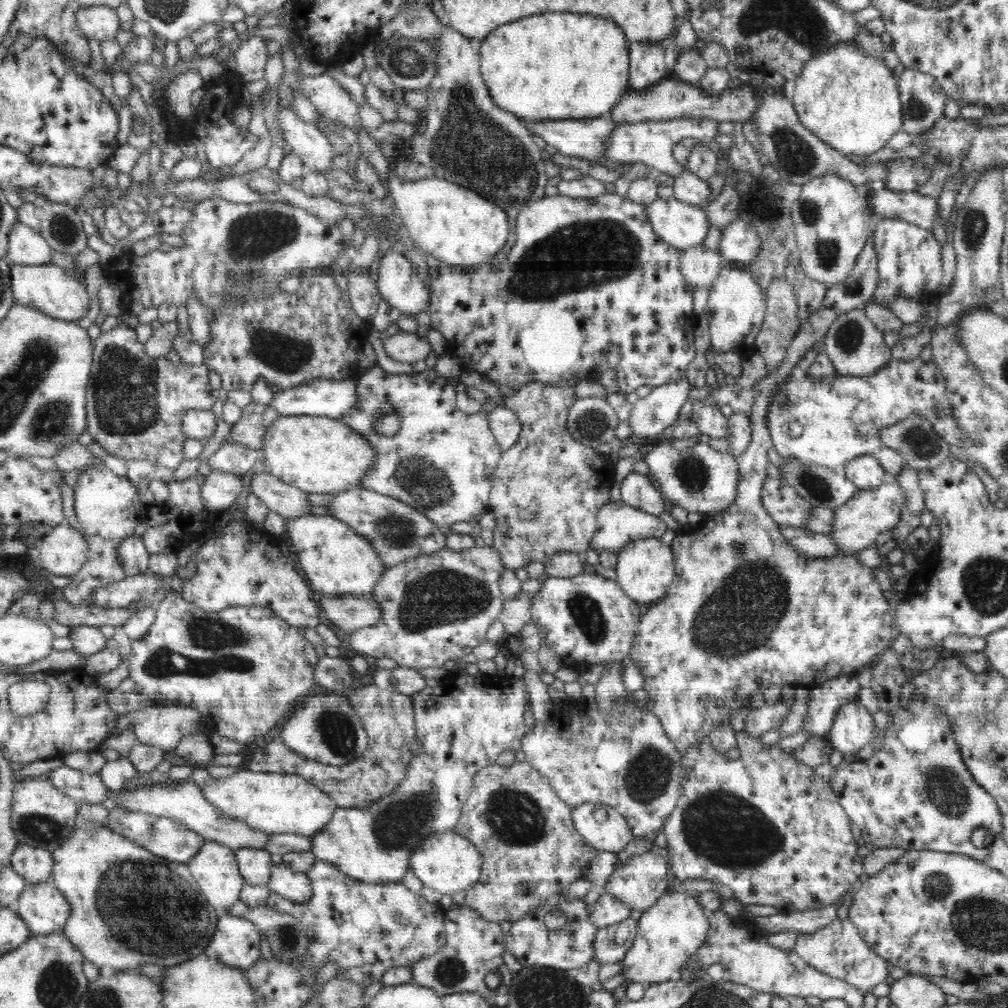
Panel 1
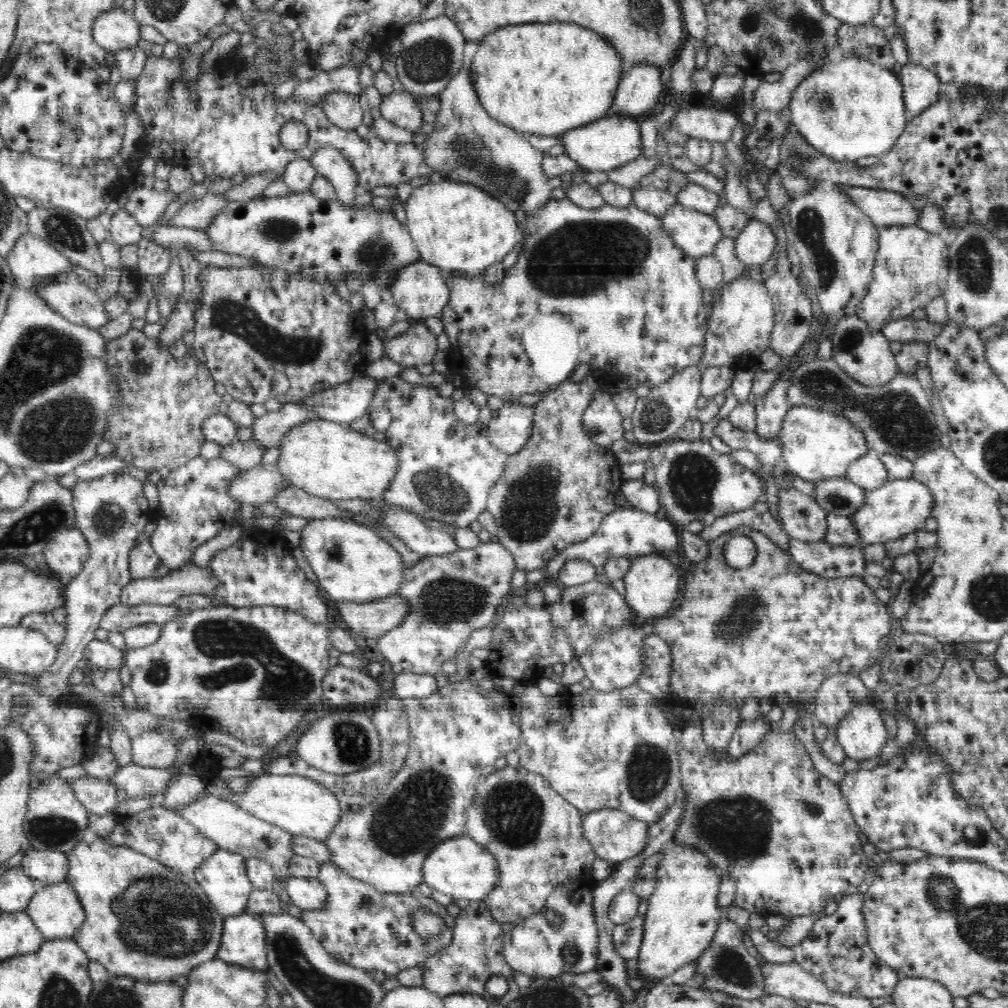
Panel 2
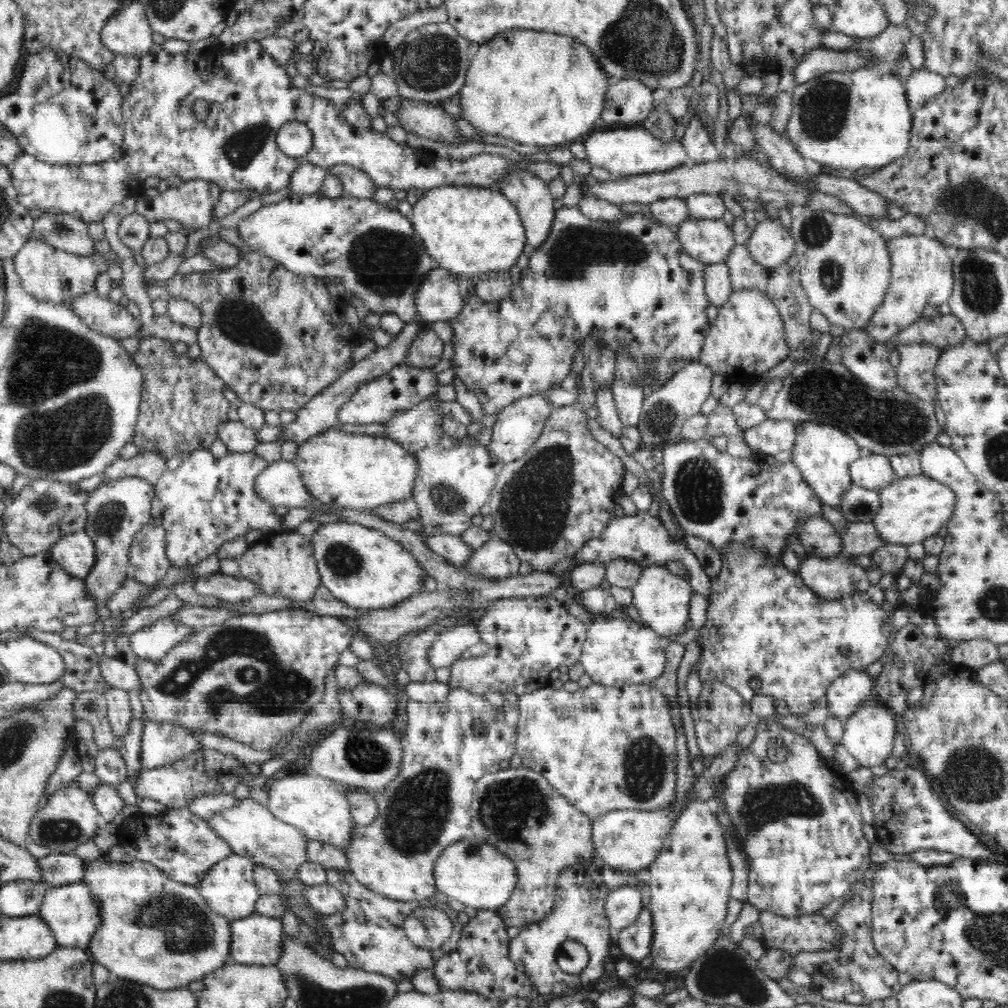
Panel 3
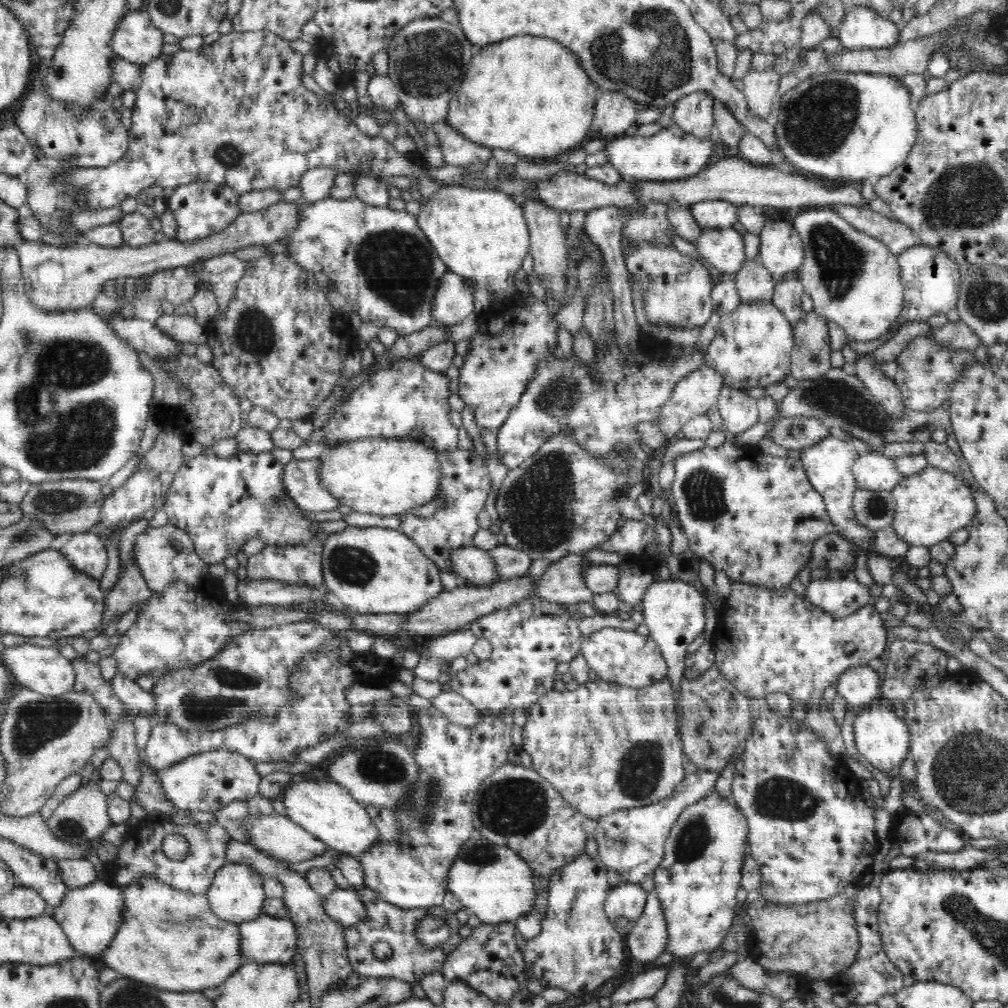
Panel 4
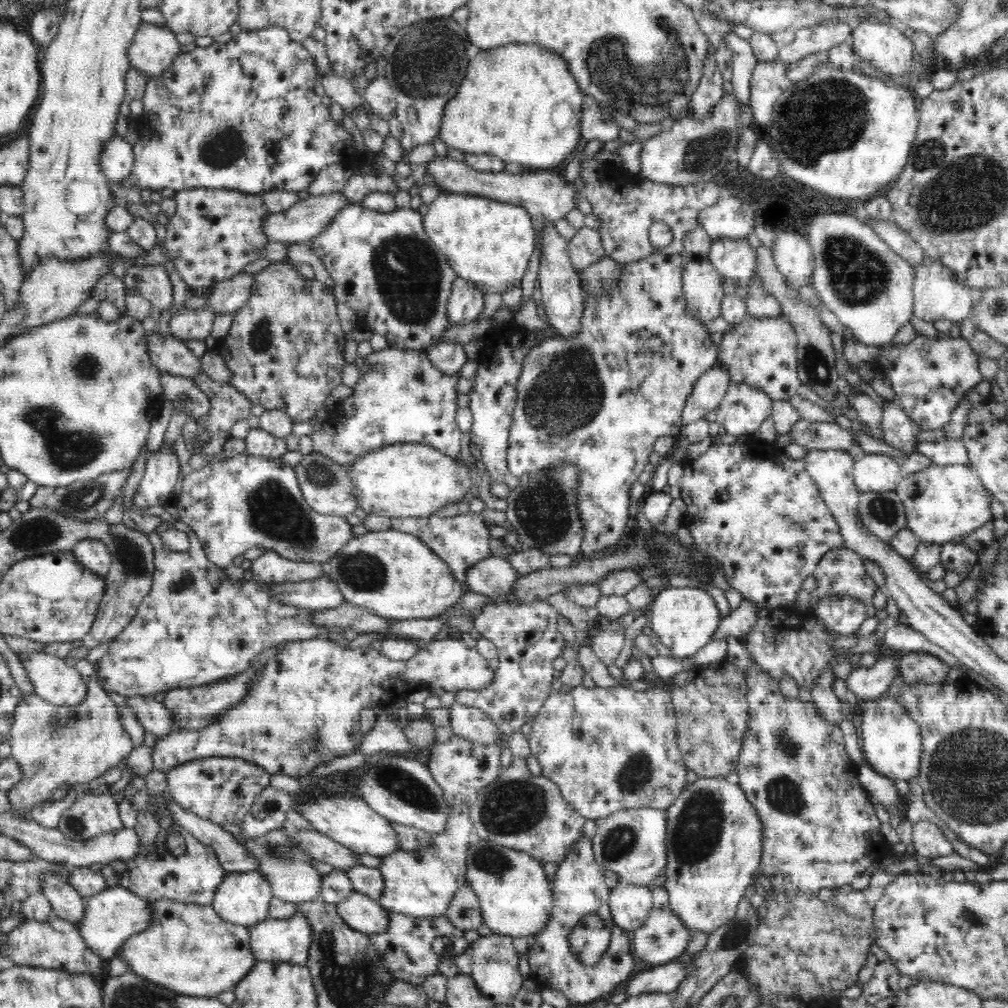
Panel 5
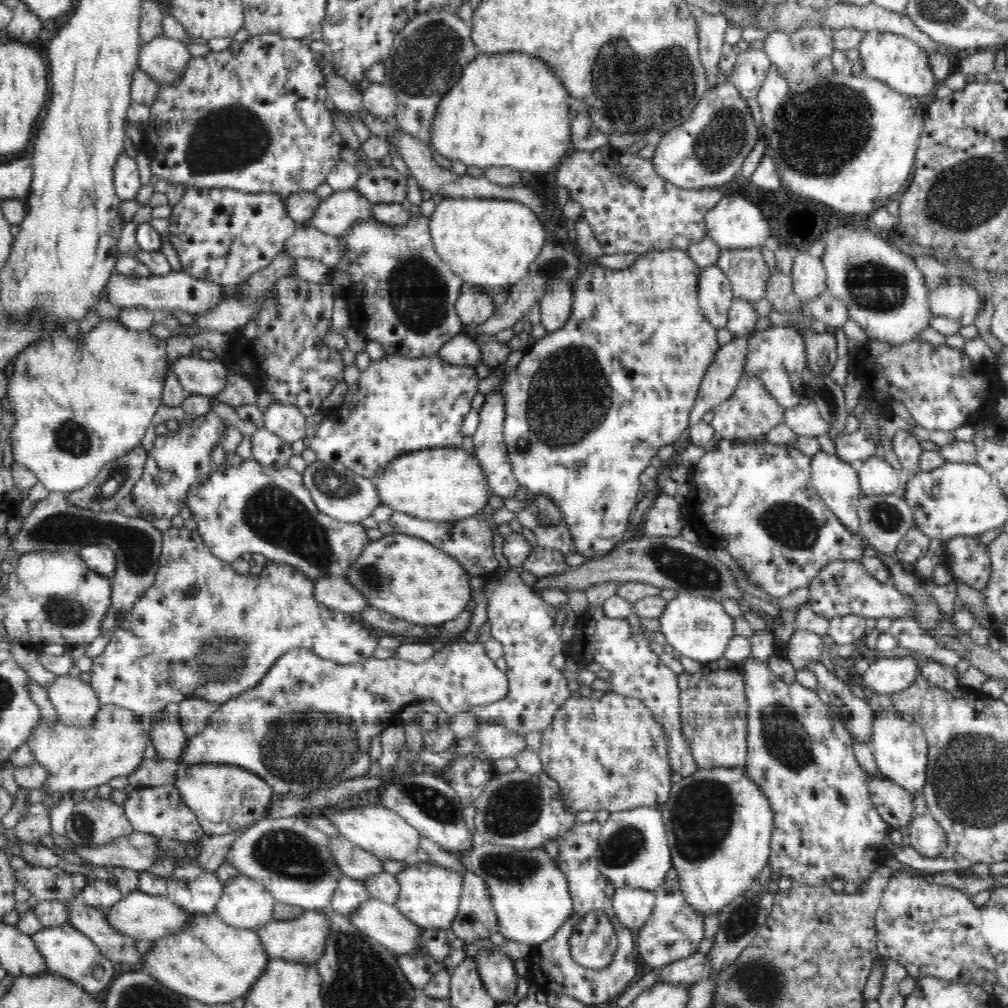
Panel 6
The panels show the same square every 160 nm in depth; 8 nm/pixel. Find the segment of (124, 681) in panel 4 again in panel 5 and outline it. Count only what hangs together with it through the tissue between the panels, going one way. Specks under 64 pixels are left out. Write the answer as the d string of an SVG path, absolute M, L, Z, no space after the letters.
M146 696L126 697L125 699L145 731L156 734L158 738L173 730L172 711L163 703Z

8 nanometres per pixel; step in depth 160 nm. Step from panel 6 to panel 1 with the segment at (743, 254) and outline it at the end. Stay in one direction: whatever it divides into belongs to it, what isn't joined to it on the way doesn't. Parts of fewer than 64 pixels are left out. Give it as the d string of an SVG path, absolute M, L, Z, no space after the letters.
M660 197L649 202L645 207L649 223L652 225L654 232L670 246L684 250L691 246L702 245L707 237L706 233L711 224L705 209L682 202L676 198L666 200Z

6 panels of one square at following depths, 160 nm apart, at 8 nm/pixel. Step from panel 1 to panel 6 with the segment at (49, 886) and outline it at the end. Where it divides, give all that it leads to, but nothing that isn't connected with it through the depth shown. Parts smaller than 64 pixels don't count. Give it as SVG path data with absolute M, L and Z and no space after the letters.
M142 890L124 893L120 900L104 911L113 930L117 930L124 936L135 938L135 940L157 941L159 938L167 937L177 930L183 929L191 919L191 913L182 909L176 902L172 902L164 896L145 893Z

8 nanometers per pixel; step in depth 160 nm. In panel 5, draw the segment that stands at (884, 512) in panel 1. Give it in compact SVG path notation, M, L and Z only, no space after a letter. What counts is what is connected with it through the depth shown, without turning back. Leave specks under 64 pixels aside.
M932 464L907 475L894 492L905 507L907 528L924 543L950 543L953 538L965 536L994 520L991 513L994 498L984 489L978 471L968 464Z

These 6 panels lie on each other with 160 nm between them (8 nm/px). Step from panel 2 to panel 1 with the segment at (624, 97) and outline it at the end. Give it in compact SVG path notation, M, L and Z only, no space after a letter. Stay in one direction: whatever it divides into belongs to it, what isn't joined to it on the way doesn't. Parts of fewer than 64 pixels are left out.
M634 42L629 48L629 91L639 91L646 87L656 86L663 80L671 76L668 66L666 66L666 58L664 57L665 48L661 44L653 44L652 42Z

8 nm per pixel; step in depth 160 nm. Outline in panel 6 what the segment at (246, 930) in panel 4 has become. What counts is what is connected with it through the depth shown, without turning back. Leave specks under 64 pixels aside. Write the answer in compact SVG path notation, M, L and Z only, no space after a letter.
M306 911L298 918L287 921L272 919L268 924L257 929L264 952L268 959L283 959L294 963L316 963L322 958L326 937L330 932L330 923L327 917L318 911Z

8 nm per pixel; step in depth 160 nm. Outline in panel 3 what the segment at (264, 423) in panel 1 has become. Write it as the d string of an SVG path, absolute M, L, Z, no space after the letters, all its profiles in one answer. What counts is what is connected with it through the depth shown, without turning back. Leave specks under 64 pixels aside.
M418 321L406 323L404 328L395 336L386 348L373 348L373 351L361 361L356 361L346 372L340 375L326 390L320 392L315 397L312 397L310 402L307 402L300 410L295 412L296 420L290 424L281 424L281 436L286 442L296 442L298 445L313 436L316 436L321 431L339 426L337 414L339 408L348 402L348 399L372 379L378 378L380 375L388 373L392 368L403 364L404 357L412 344L412 341L417 337L417 334L422 330L422 325Z

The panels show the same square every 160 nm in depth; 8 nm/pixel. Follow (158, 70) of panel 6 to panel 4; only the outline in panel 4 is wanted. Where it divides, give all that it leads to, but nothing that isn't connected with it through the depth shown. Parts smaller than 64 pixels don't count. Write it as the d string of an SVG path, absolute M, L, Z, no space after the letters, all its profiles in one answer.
M145 11L128 12L126 18L120 20L118 32L112 36L113 53L117 58L146 66L162 55L161 50L166 44L163 35Z

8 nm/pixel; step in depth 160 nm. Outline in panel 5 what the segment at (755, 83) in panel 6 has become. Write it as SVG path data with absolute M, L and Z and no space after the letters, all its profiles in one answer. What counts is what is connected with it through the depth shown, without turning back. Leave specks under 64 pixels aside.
M728 32L724 36L723 43L726 43L733 52L733 76L731 79L733 93L738 102L744 102L746 106L749 106L750 82L752 82L754 68L759 62L752 51L749 40L743 40L735 33Z

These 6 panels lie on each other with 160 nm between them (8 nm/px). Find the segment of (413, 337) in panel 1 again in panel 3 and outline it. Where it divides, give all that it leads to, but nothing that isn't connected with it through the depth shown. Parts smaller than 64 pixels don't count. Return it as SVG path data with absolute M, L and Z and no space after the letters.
M425 326L412 341L403 363L420 369L430 369L442 358L444 344L431 327Z

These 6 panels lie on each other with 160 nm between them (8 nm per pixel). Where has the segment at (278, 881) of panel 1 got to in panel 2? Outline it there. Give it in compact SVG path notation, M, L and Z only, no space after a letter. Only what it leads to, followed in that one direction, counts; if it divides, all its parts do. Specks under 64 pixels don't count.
M288 877L284 887L291 903L302 909L319 909L328 898L325 886L317 878Z

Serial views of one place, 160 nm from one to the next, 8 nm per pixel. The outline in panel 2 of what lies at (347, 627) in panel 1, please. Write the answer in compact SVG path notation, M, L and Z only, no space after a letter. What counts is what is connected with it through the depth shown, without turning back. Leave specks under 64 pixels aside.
M398 594L363 603L341 601L336 608L353 636L369 641L400 626L408 614L407 602Z

